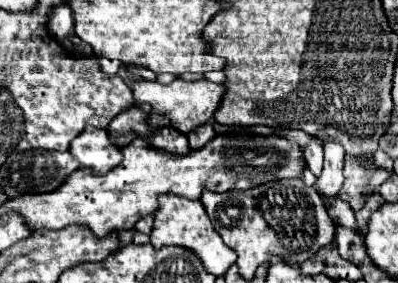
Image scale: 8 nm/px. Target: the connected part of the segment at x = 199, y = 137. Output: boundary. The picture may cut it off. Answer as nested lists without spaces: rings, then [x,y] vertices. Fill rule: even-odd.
[[[204,125],[204,127],[196,129],[196,131],[192,131],[192,133],[188,135],[190,149],[198,149],[198,147],[202,147],[204,143],[212,141],[212,139],[214,139],[214,135],[216,135],[216,131],[214,131],[214,127],[212,127],[212,125]]]

